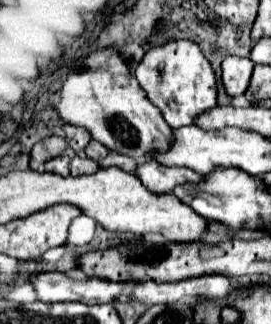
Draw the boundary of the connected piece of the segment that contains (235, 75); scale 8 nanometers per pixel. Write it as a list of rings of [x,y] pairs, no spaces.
[[[227,57],[223,61],[221,81],[223,81],[229,97],[237,97],[237,95],[245,93],[245,89],[249,85],[249,77],[253,73],[253,67],[255,67],[255,63],[245,57]]]

